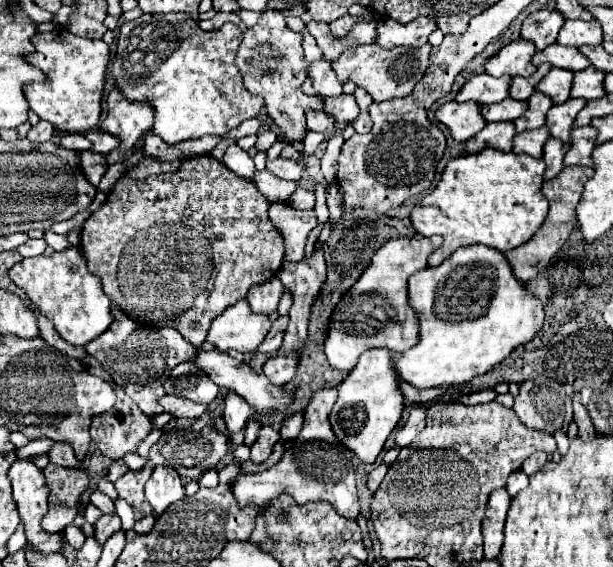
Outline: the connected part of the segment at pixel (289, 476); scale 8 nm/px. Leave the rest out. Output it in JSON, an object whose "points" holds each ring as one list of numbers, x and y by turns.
{"points":[[335,388,319,390,311,404,307,406,303,414,303,428,299,436,293,440,291,446,287,446,285,456,281,460,259,474,241,474,235,480,231,480,231,492,237,500,239,508,257,506,259,510,265,510,267,504,277,500,281,494,289,494,295,504,309,504,309,502,329,502,341,516,353,518,357,521,360,514,359,496,355,488,355,456,349,452,343,444,337,444,337,436,333,436,331,424,329,424,329,412,337,400]]}

